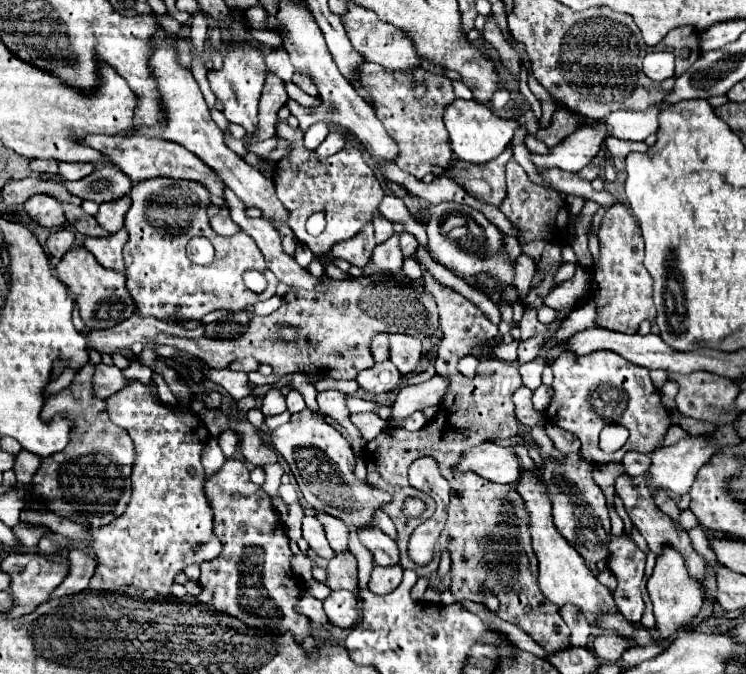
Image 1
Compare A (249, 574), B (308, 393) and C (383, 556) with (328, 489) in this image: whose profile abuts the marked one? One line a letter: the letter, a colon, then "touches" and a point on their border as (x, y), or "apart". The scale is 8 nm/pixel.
A: apart
B: touches (314, 413)
C: touches (366, 528)

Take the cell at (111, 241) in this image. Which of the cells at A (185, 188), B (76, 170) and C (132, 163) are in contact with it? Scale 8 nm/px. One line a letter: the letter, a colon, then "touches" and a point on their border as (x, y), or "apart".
A: touches (123, 248)
B: apart
C: apart

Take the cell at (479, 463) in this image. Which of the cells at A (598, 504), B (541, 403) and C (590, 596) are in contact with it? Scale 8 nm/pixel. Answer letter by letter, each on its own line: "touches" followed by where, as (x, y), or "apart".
A: touches (517, 457)
B: apart
C: touches (518, 477)

